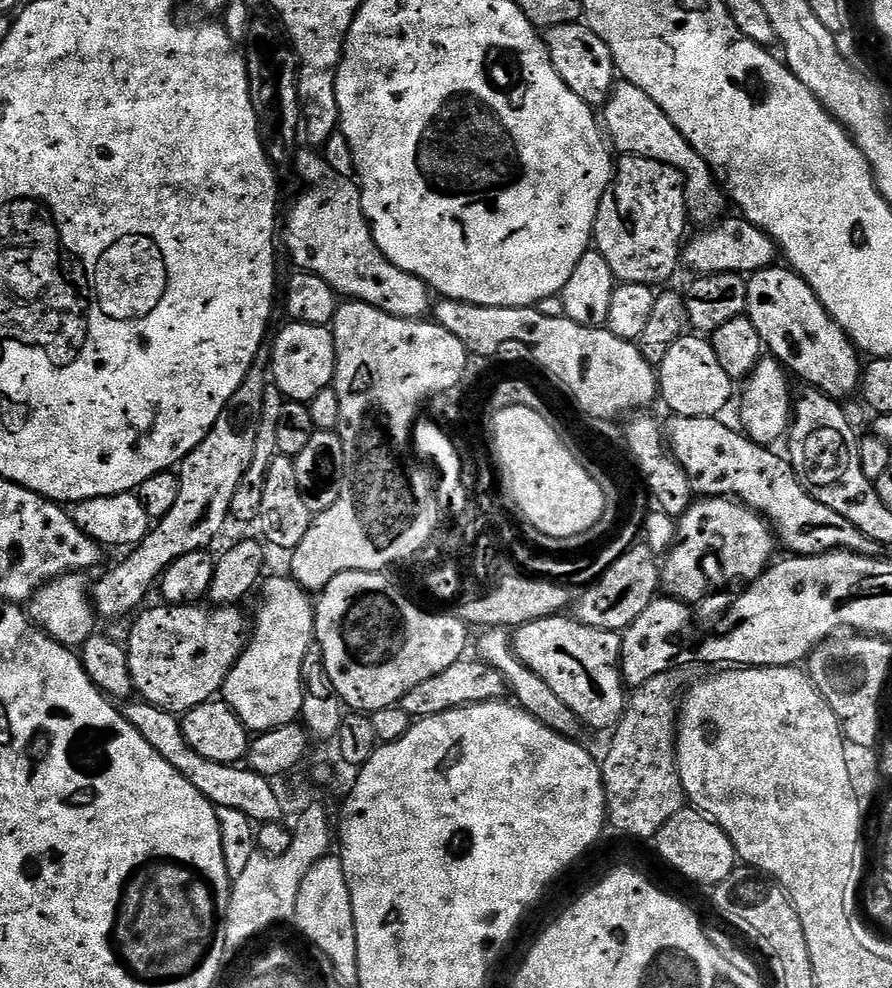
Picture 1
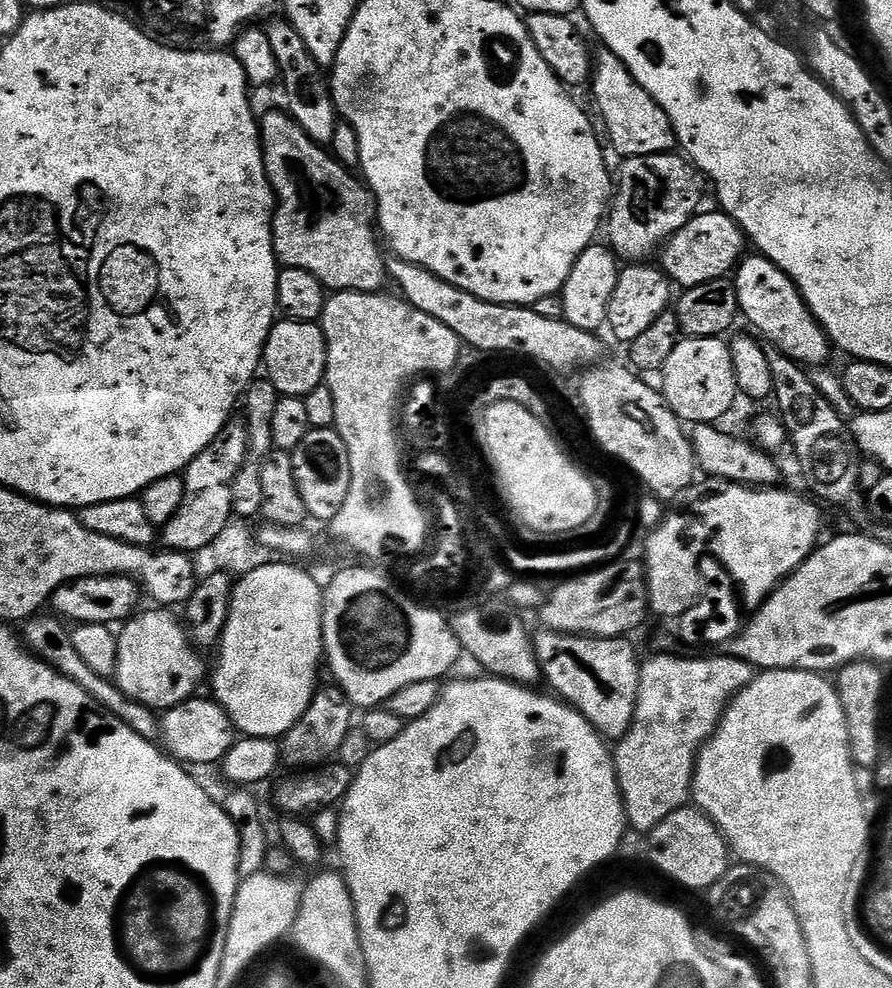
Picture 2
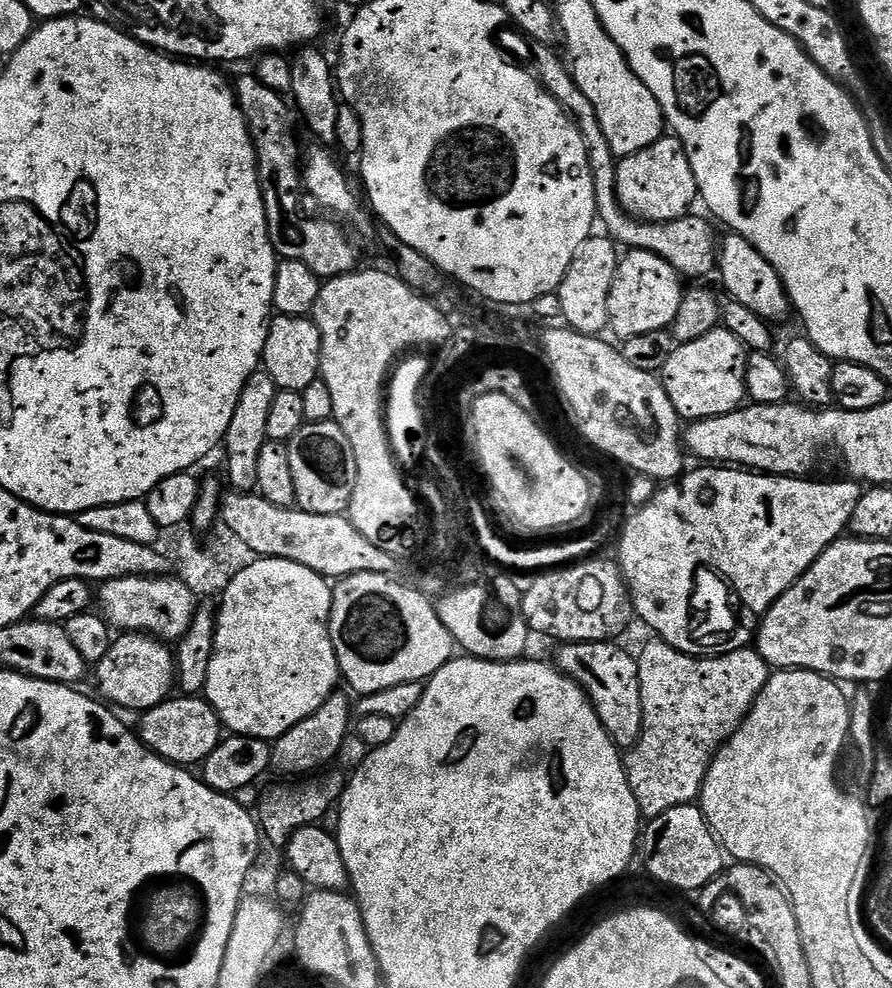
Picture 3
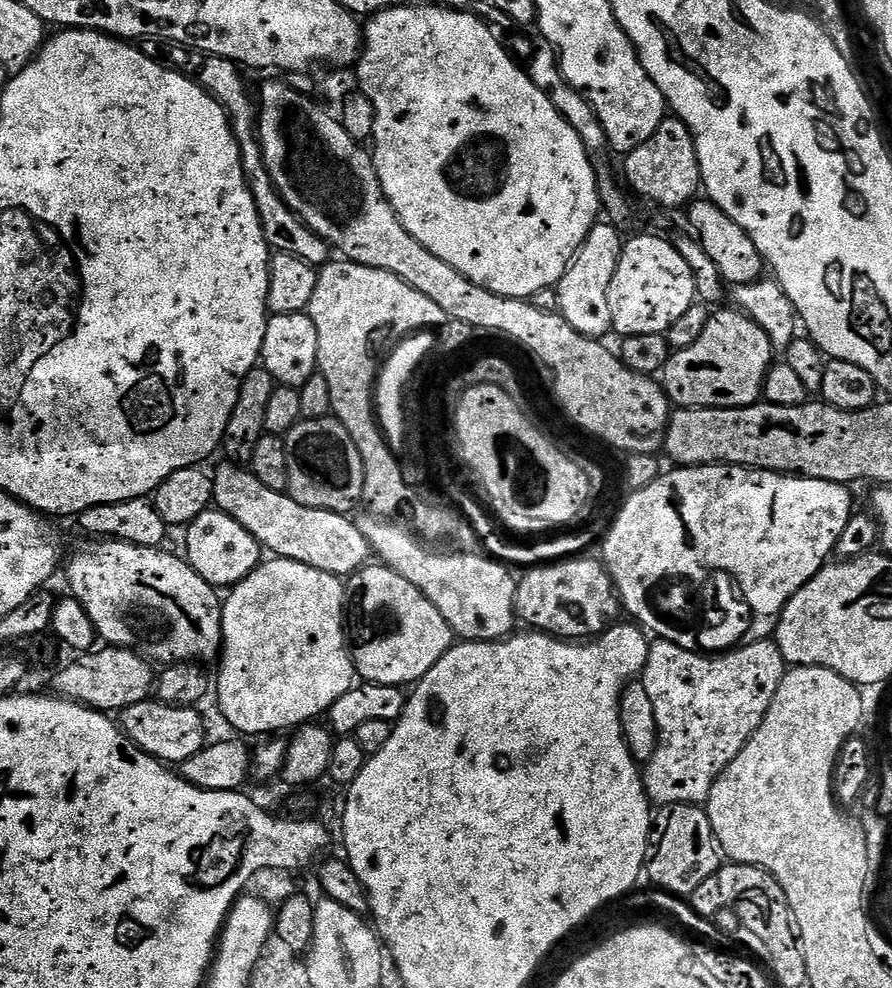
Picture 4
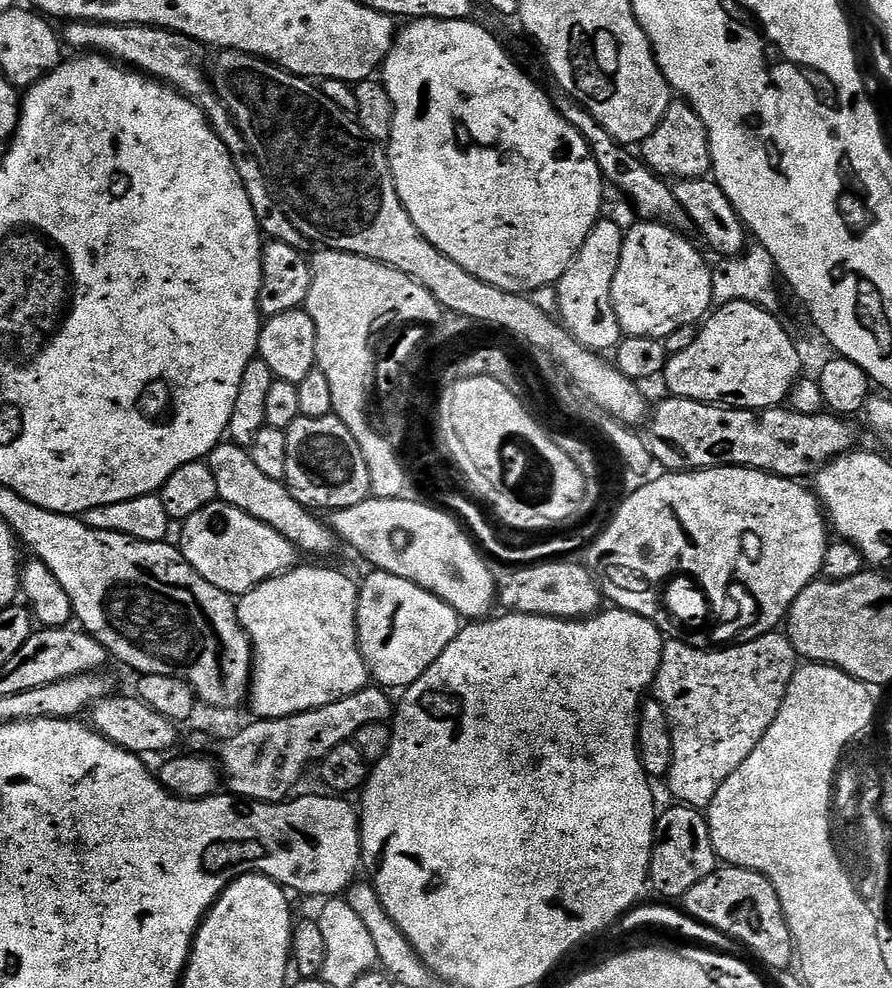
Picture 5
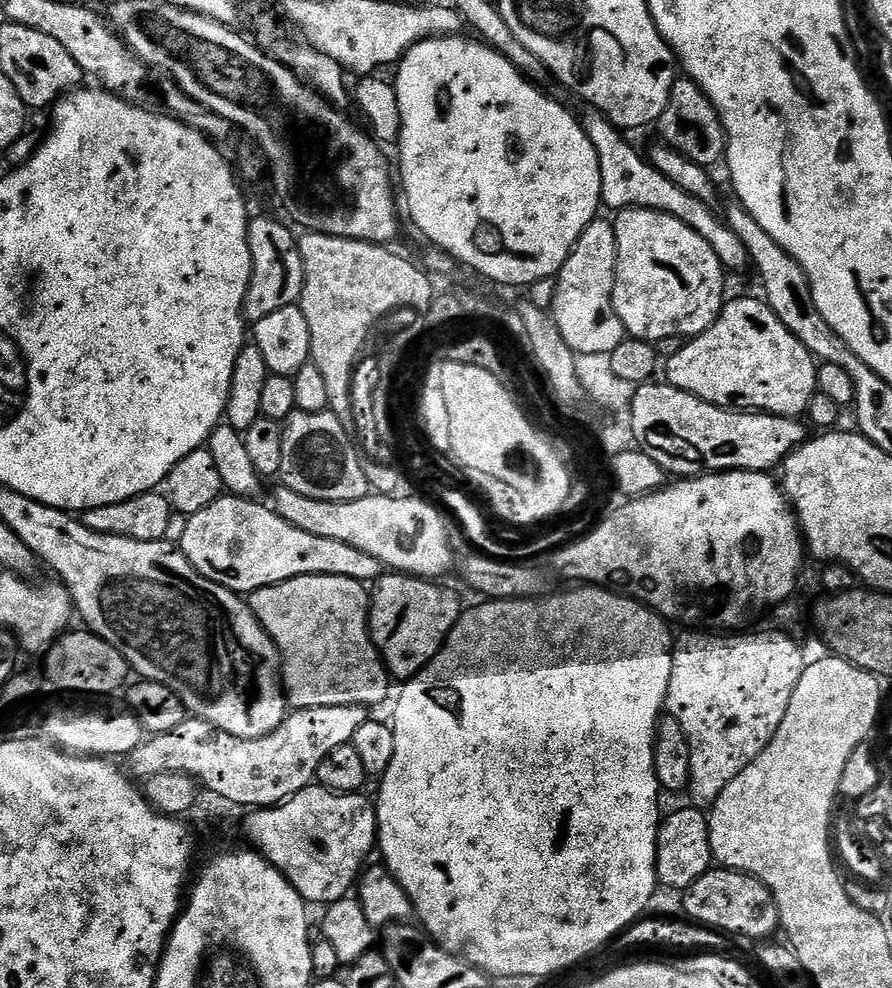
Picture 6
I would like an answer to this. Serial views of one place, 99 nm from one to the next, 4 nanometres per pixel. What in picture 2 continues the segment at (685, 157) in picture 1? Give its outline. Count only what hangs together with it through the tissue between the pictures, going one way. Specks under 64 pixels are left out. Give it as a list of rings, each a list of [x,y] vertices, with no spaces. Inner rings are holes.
[[[607,50],[595,53],[594,71],[590,77],[591,88],[596,108],[608,131],[608,140],[620,158],[671,152],[677,147],[676,131],[662,106],[658,106],[658,102],[654,102],[654,98],[650,98],[646,90],[642,90],[628,67],[614,53]]]

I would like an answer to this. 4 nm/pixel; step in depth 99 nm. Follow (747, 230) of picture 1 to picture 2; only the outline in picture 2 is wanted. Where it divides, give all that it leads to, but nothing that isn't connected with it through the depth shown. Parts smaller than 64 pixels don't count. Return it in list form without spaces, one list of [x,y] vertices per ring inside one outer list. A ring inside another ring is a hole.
[[[722,210],[704,211],[697,211],[696,215],[691,216],[686,226],[682,226],[682,230],[678,230],[662,245],[658,256],[658,264],[664,275],[669,281],[677,285],[680,283],[680,288],[684,290],[731,277],[746,255],[746,237],[738,222],[734,222],[734,218]]]

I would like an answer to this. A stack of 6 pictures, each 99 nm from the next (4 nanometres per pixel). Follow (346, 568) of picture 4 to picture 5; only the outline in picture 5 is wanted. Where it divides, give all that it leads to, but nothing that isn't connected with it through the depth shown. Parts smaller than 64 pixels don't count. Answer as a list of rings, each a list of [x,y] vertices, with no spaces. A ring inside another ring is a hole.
[[[222,442],[206,458],[211,473],[215,475],[215,485],[218,487],[218,498],[225,504],[237,506],[251,517],[266,522],[274,527],[301,553],[324,556],[338,545],[338,538],[331,527],[324,521],[320,522],[309,509],[297,502],[290,495],[283,481],[272,479],[262,473],[254,460],[250,458],[247,449],[238,447],[231,442]]]

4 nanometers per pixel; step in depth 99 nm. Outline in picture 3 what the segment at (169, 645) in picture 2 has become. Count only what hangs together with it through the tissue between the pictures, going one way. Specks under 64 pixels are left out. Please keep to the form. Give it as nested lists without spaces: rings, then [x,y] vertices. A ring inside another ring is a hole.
[[[125,632],[117,635],[110,650],[106,650],[106,658],[95,664],[94,672],[96,684],[100,687],[99,695],[109,705],[117,709],[129,708],[130,711],[136,712],[135,714],[149,712],[154,706],[169,699],[176,684],[173,649],[165,641],[157,640],[154,636],[145,636],[142,632]]]

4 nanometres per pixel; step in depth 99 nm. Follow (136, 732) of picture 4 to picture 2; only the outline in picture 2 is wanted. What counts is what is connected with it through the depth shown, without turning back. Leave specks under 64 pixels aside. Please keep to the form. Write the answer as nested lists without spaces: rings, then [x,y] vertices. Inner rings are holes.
[[[193,698],[182,702],[178,706],[167,709],[159,717],[159,739],[164,740],[163,751],[184,766],[192,766],[188,764],[219,765],[238,739],[237,730],[232,725],[232,719],[226,714],[226,710],[220,707],[215,699],[200,699]]]

